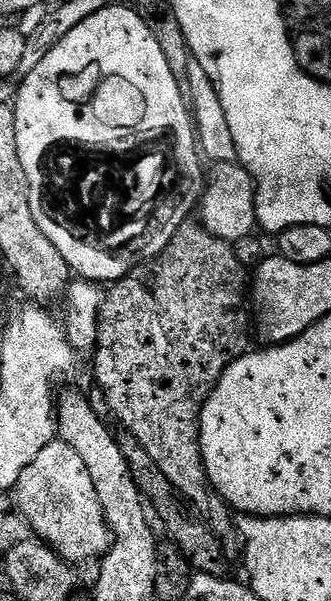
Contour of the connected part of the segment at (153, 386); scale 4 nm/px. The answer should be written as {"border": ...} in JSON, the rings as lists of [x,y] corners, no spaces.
{"border":[[[182,226],[175,238],[168,244],[158,257],[136,266],[134,271],[126,275],[122,280],[116,282],[105,292],[102,301],[102,312],[98,315],[98,343],[94,346],[92,358],[94,358],[94,379],[98,382],[98,387],[102,390],[102,395],[106,398],[106,403],[110,406],[112,414],[118,418],[121,430],[125,434],[136,437],[140,445],[144,445],[148,457],[156,461],[160,473],[172,481],[172,485],[178,490],[179,495],[186,500],[186,504],[193,509],[196,517],[204,521],[204,525],[220,541],[224,549],[227,560],[234,561],[234,558],[241,556],[244,551],[244,544],[238,538],[238,528],[236,526],[236,515],[232,508],[220,497],[218,490],[212,485],[212,481],[206,472],[206,466],[202,460],[202,442],[200,433],[202,432],[202,410],[208,401],[208,397],[214,391],[214,387],[220,381],[220,377],[236,360],[251,350],[250,335],[252,339],[252,315],[248,310],[248,271],[240,265],[236,257],[233,246],[226,240],[207,235],[201,226]]]}

